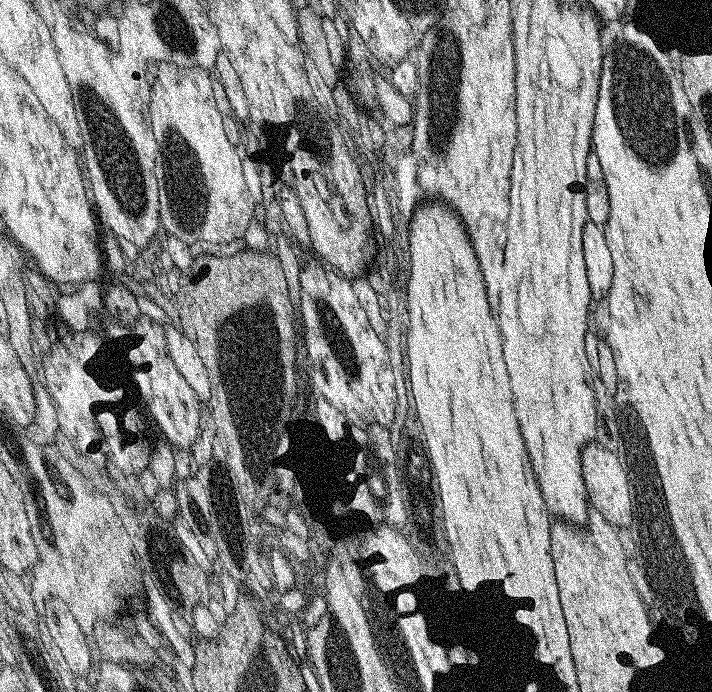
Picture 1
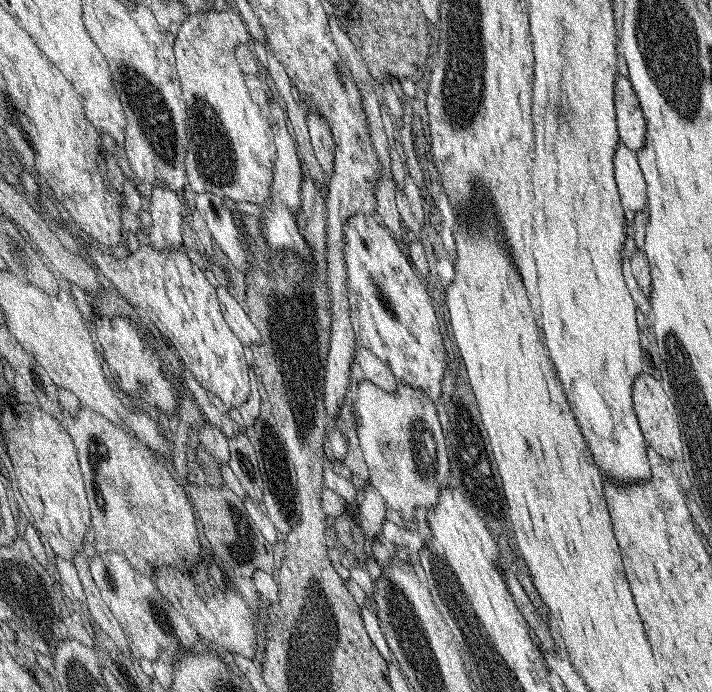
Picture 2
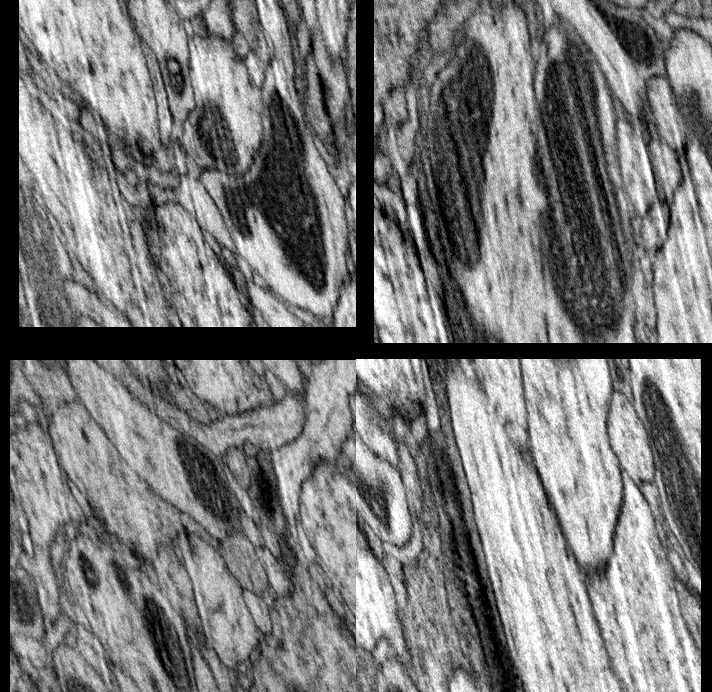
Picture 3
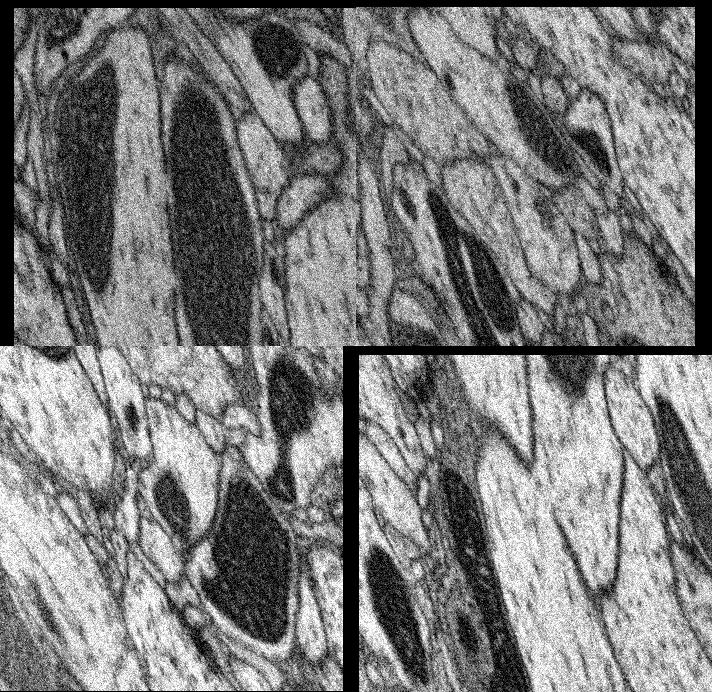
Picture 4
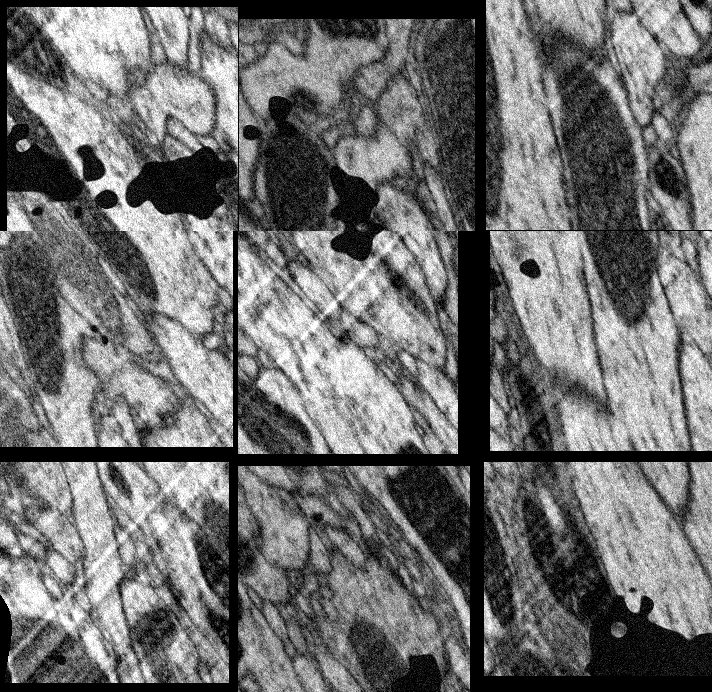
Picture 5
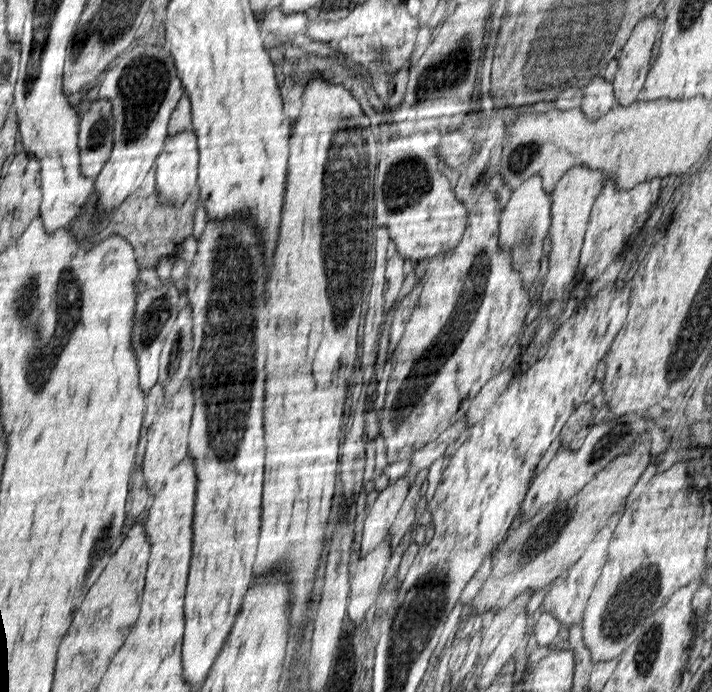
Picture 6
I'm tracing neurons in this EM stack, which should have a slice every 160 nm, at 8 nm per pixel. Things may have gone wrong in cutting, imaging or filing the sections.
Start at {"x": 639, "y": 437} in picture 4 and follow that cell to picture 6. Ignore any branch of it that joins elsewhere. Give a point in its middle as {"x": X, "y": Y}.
{"x": 167, "y": 441}

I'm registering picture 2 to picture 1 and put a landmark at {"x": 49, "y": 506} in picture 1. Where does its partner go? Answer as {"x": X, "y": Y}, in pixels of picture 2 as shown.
{"x": 109, "y": 481}

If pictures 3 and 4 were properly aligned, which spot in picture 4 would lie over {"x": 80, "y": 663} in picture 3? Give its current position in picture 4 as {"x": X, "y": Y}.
{"x": 409, "y": 310}

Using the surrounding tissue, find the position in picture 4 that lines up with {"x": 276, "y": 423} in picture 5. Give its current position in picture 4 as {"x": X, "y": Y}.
{"x": 565, "y": 140}

